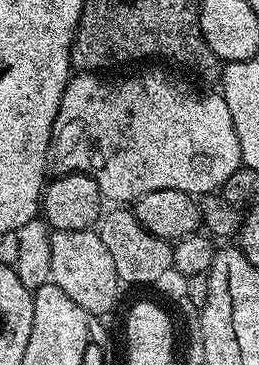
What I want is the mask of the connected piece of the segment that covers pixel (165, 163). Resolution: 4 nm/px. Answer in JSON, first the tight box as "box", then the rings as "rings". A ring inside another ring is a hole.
{"box":[42,65,243,204],"rings":[[[71,65],[66,72],[66,79],[60,88],[60,96],[54,113],[54,123],[50,126],[50,135],[44,144],[42,168],[54,180],[68,178],[90,178],[103,192],[108,192],[108,198],[114,204],[137,204],[143,202],[161,190],[183,190],[195,196],[209,195],[211,192],[221,191],[227,177],[236,172],[236,168],[243,165],[240,136],[236,136],[236,120],[232,120],[232,108],[228,108],[228,100],[220,92],[217,84],[205,86],[205,81],[190,80],[185,82],[174,74],[161,74],[158,70],[138,70],[135,74],[122,74],[119,78],[101,78],[101,73],[85,66]]]}

